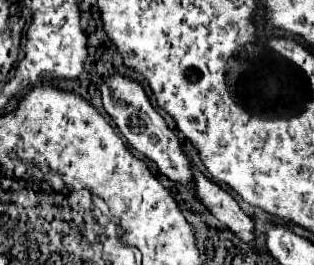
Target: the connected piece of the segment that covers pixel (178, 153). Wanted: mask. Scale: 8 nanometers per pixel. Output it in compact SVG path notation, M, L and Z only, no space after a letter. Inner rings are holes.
M118 73L110 75L108 81L102 85L102 103L104 103L104 109L108 111L108 115L118 125L120 133L126 137L126 141L134 149L138 149L142 155L152 159L158 165L160 173L166 175L168 179L192 187L190 163L182 151L182 145L180 145L178 137L174 135L174 131L168 129L166 121L160 117L160 113L150 103L150 97L146 95L140 81L136 81L132 77L118 75Z

